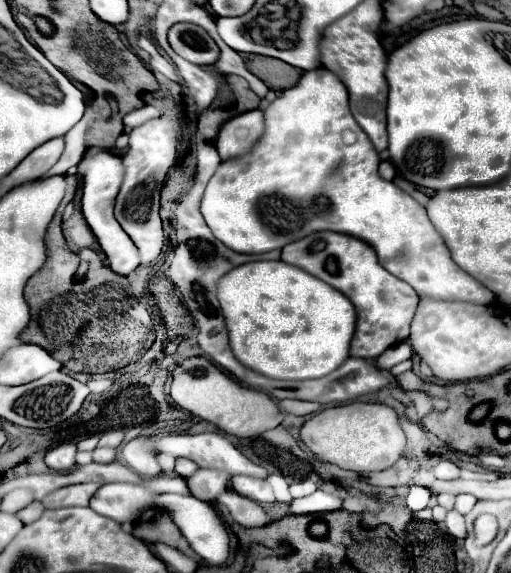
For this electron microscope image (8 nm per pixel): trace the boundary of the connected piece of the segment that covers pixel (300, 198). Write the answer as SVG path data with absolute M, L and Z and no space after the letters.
M316 68L304 72L296 86L280 92L280 96L264 110L262 138L242 154L242 158L232 158L218 166L206 186L200 212L212 234L234 252L262 254L276 248L280 250L282 246L314 232L342 232L368 242L376 250L380 264L400 280L408 282L420 296L490 304L494 294L454 264L450 250L446 250L442 236L432 226L426 208L394 182L380 178L378 164L380 156L374 144L350 112L346 86L342 86L330 70Z

